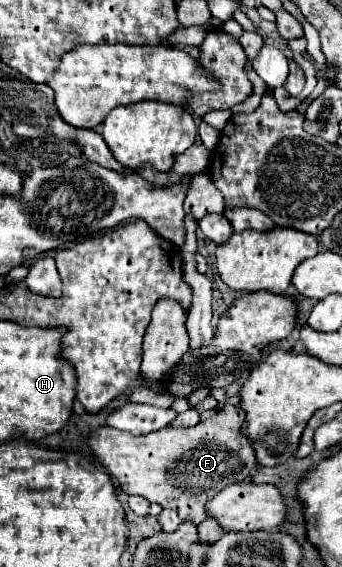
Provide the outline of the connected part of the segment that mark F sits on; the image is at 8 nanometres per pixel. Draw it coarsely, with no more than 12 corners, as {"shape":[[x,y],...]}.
{"shape":[[245,412],[89,446],[127,494],[225,530],[207,500],[257,464]]}

